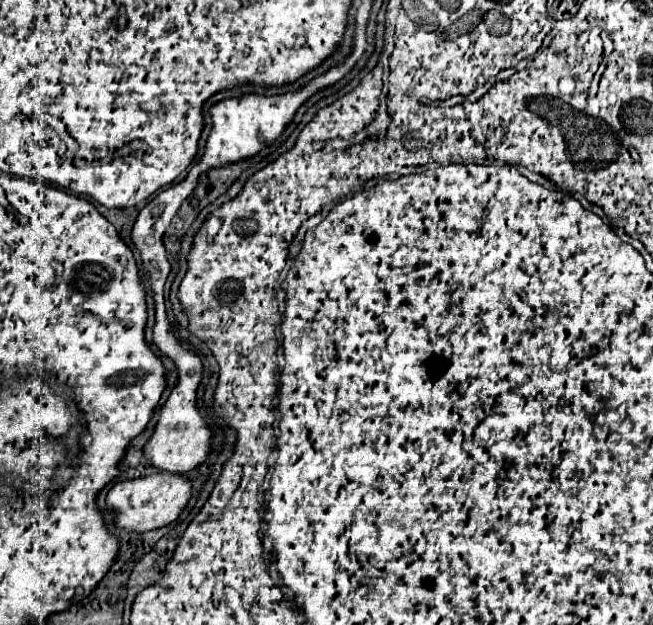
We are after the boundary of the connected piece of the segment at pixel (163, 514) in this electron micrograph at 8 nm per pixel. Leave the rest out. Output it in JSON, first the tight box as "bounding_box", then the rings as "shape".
{"bounding_box":[106,473,192,533],"shape":[[[154,473],[150,477],[142,479],[132,479],[132,481],[118,481],[108,497],[106,503],[116,511],[116,527],[118,529],[128,529],[136,533],[152,531],[170,525],[172,521],[178,519],[182,509],[188,505],[192,497],[192,483],[184,475],[178,473]]]}

